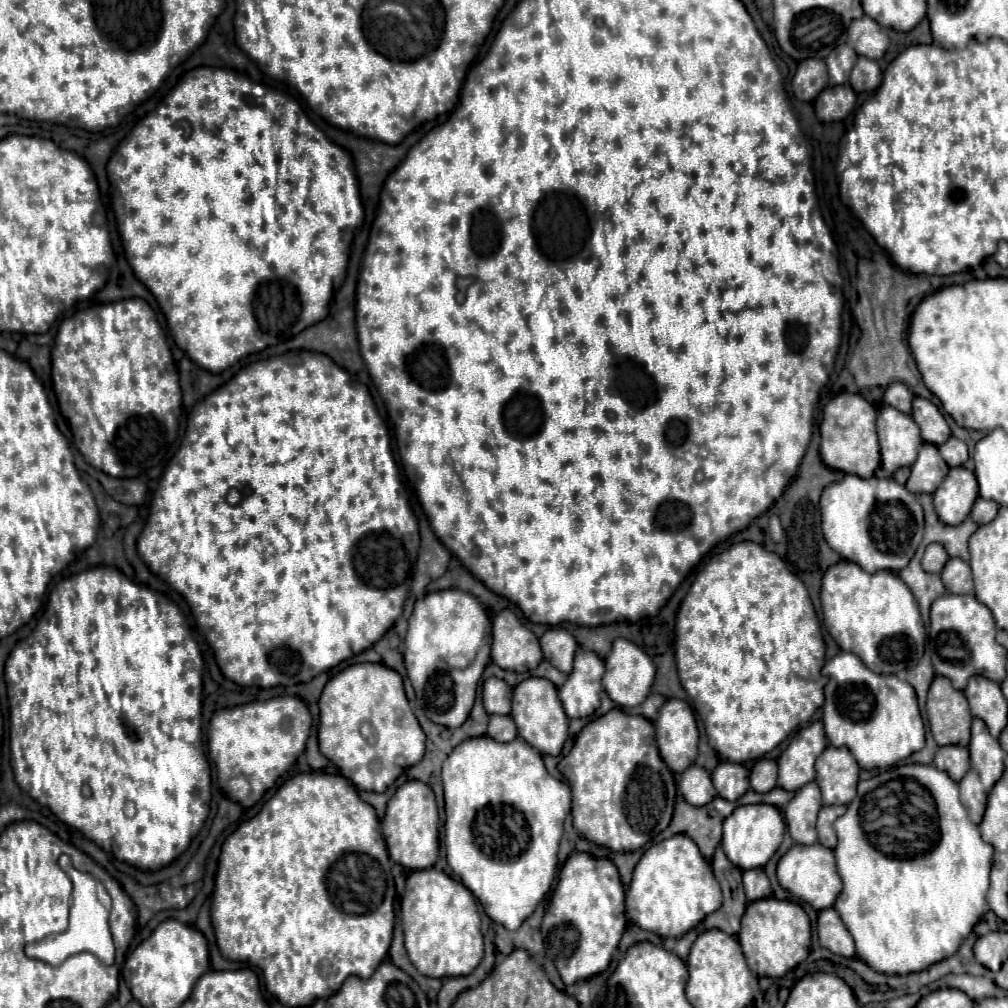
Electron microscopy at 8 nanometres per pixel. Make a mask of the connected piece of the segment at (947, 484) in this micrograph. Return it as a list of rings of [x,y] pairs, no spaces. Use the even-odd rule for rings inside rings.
[[[954,467],[934,493],[934,505],[940,521],[962,523],[978,497],[978,481],[972,471]]]

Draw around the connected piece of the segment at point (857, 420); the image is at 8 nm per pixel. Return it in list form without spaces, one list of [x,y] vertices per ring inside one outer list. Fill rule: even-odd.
[[[842,391],[826,403],[820,435],[822,435],[820,455],[830,469],[854,473],[860,477],[874,475],[874,469],[880,465],[880,449],[878,449],[878,435],[876,435],[876,407],[868,403],[860,393]]]

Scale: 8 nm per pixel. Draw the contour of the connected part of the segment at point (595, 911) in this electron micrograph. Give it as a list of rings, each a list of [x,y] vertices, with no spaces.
[[[574,851],[558,873],[558,885],[542,921],[546,953],[554,961],[562,981],[572,985],[602,973],[626,927],[624,887],[616,865],[608,857],[592,857]]]

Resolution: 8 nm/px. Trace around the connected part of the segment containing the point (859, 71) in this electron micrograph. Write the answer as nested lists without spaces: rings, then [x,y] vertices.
[[[858,57],[852,73],[850,73],[850,85],[854,91],[874,91],[882,81],[882,71],[876,61],[868,57]]]

